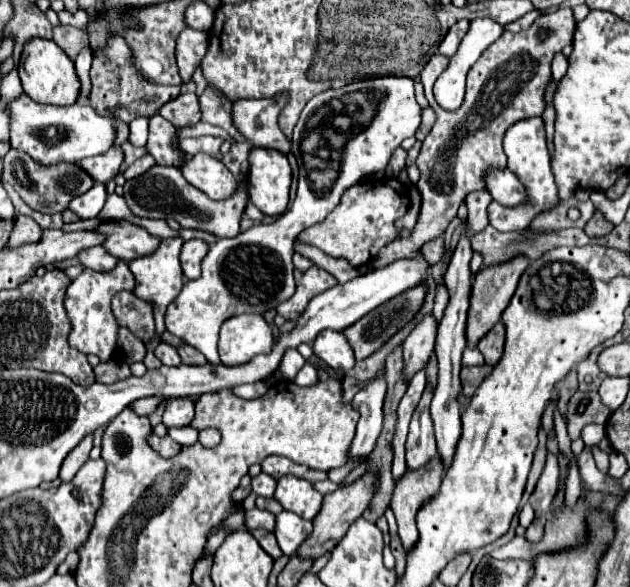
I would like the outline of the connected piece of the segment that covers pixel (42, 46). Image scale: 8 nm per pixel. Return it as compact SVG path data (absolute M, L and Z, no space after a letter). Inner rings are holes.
M31 39L25 43L21 63L19 63L19 77L23 91L41 105L73 105L79 101L81 93L81 79L77 77L75 63L67 57L67 53L49 39Z

